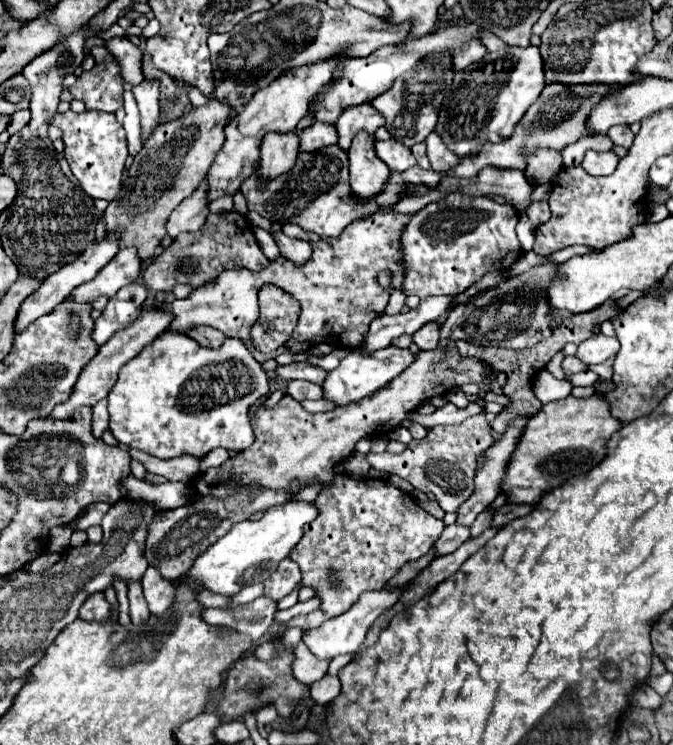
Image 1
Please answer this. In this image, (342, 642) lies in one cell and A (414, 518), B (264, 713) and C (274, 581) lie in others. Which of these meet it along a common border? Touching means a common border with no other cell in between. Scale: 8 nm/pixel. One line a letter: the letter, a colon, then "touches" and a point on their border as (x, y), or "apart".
A: touches (356, 600)
B: apart
C: apart

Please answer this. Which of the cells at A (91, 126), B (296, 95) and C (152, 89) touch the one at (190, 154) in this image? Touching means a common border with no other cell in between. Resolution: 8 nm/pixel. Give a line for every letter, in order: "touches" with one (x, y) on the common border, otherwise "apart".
A: touches (120, 188)
B: touches (218, 150)
C: touches (151, 133)

